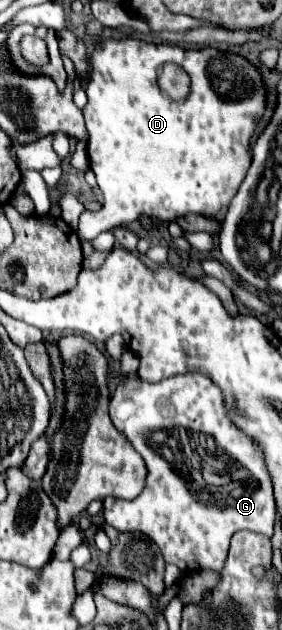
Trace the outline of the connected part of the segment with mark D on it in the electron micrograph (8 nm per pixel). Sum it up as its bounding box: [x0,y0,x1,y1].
[76,37,266,241]

